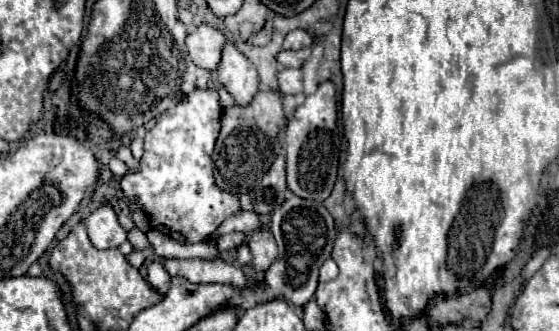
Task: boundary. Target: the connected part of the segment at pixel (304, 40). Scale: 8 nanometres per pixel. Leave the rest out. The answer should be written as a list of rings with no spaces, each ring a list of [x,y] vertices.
[[[295,29],[285,37],[283,49],[303,49],[311,45],[311,35],[305,29]]]

